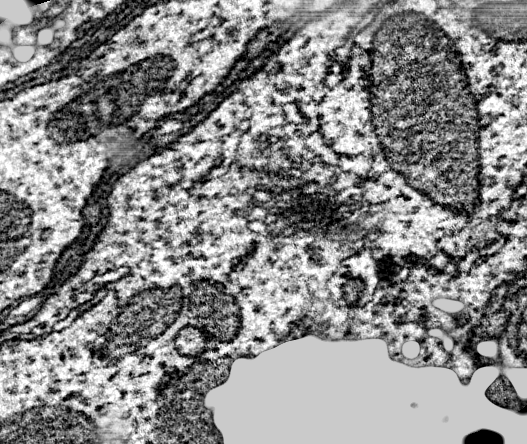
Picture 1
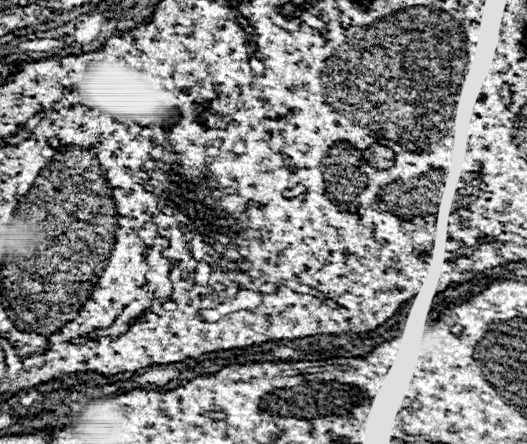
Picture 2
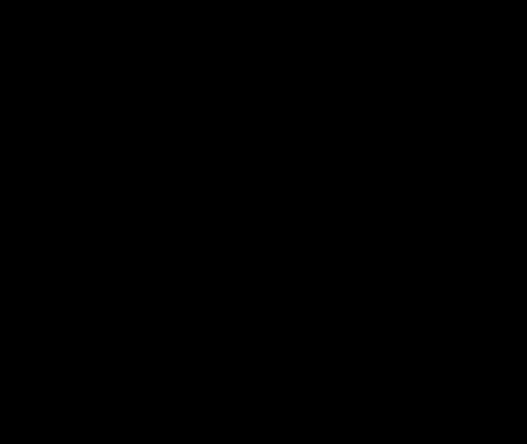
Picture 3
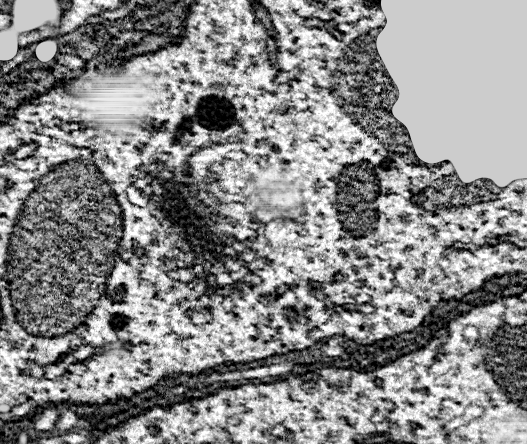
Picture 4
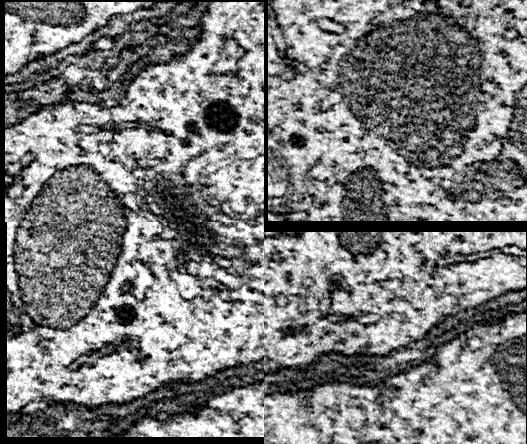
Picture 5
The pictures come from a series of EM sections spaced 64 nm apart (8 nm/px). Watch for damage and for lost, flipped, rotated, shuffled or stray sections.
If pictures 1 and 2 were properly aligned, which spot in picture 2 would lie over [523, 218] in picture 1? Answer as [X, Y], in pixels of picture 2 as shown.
[32, 93]

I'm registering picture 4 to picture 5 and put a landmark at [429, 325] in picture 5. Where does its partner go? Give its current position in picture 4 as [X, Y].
[430, 316]

